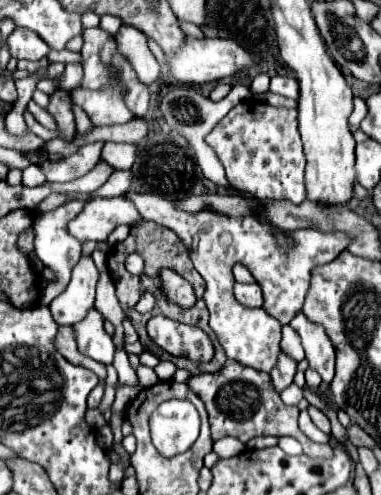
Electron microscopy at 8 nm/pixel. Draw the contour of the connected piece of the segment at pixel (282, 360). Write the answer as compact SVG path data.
M280 354L276 368L270 372L274 390L276 392L282 392L284 388L288 388L292 384L292 380L294 380L294 374L296 374L296 362L290 356Z

